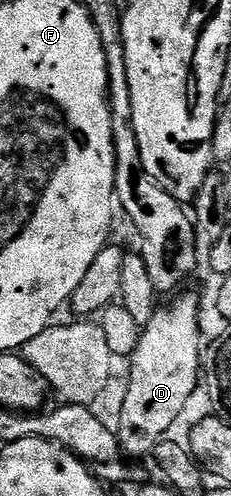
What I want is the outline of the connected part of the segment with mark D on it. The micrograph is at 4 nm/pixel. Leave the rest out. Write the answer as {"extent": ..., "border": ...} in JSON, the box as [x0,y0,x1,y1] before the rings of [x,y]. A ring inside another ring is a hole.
{"extent":[116,293,202,460],"border":[[[181,293],[176,303],[173,304],[169,310],[164,310],[164,308],[157,309],[156,315],[152,317],[150,320],[150,324],[146,327],[143,327],[142,333],[140,335],[140,343],[138,344],[138,348],[135,352],[132,353],[132,357],[130,359],[130,367],[126,370],[126,375],[128,379],[128,387],[126,388],[126,400],[125,404],[122,405],[122,420],[121,427],[118,428],[116,432],[117,438],[120,439],[120,449],[124,451],[125,455],[129,459],[135,460],[135,458],[144,458],[153,453],[155,451],[156,446],[159,442],[165,441],[168,429],[171,428],[172,425],[175,424],[176,421],[180,418],[180,413],[183,412],[184,409],[188,406],[188,401],[192,398],[192,393],[196,390],[196,382],[198,386],[198,379],[202,374],[202,346],[200,350],[200,306],[196,303],[196,298],[192,294],[184,294]]]}

